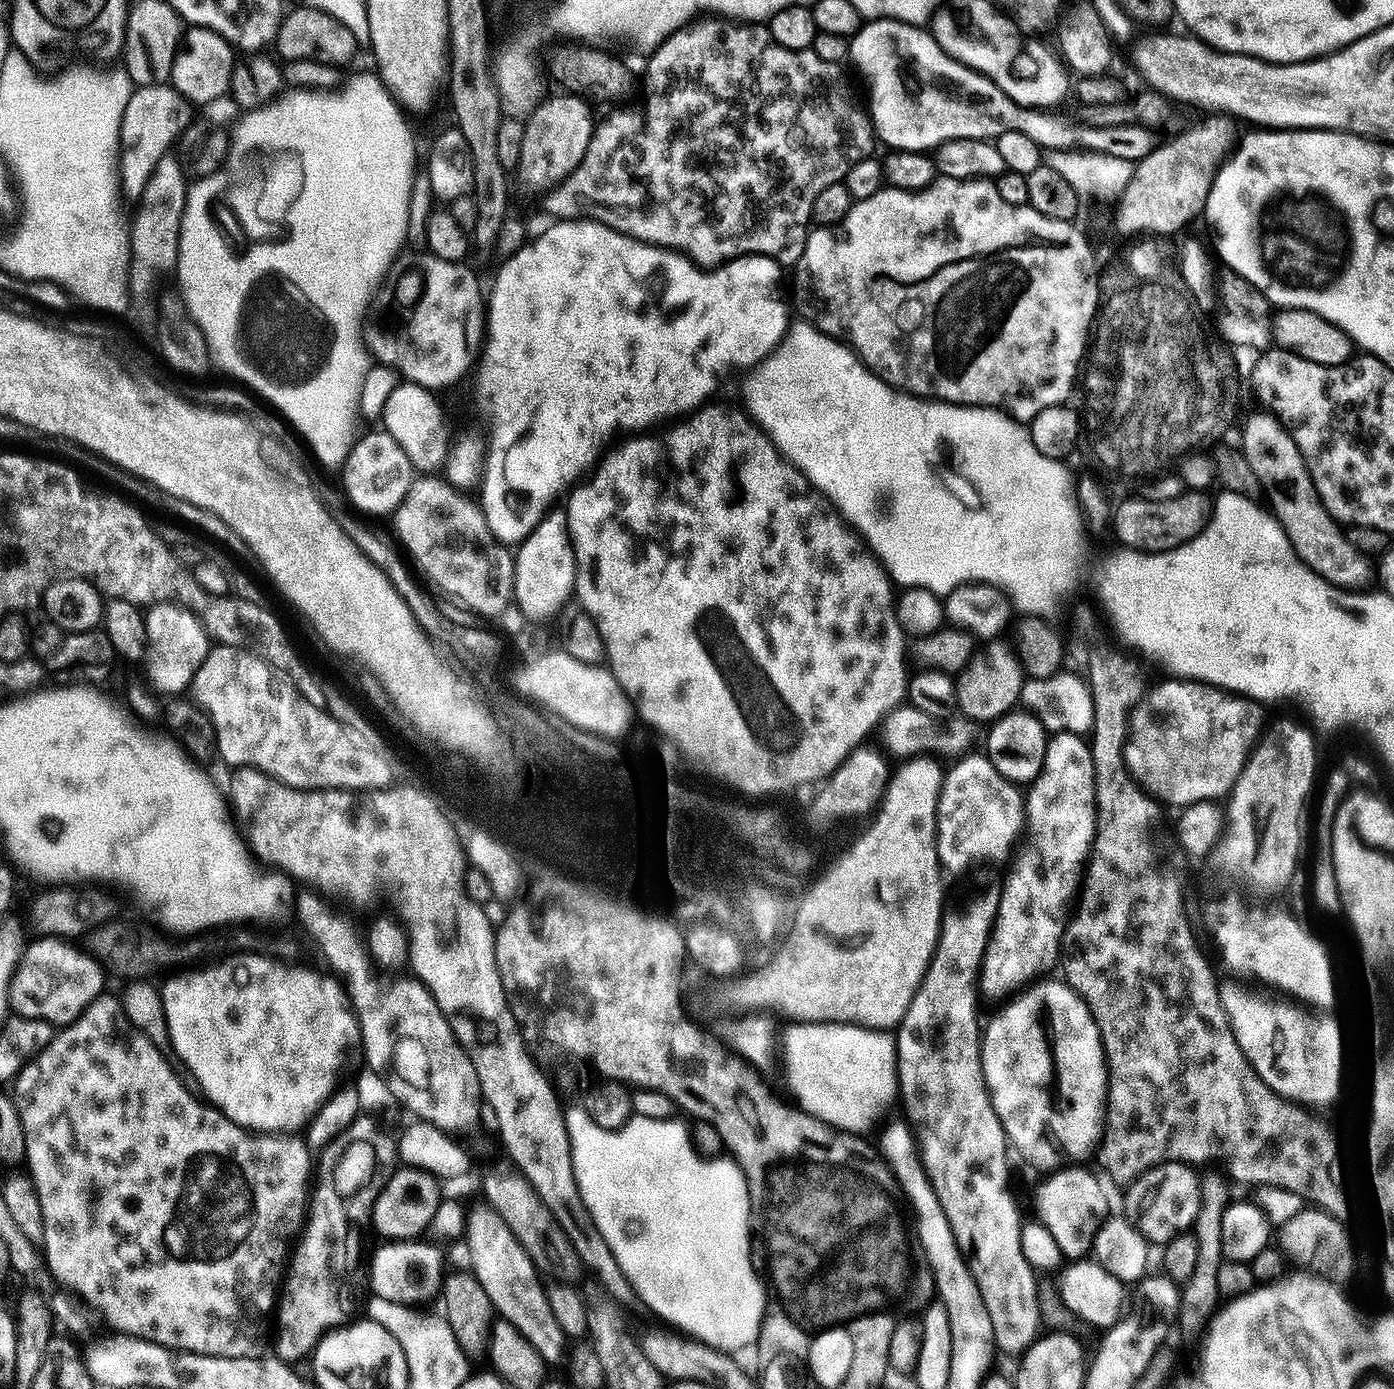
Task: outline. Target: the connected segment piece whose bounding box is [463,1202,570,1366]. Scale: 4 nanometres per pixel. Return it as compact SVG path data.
M480 1202L477 1208L467 1209L463 1239L468 1240L468 1260L472 1263L470 1271L478 1278L478 1282L482 1282L482 1290L486 1290L486 1298L490 1298L495 1315L510 1322L510 1326L514 1326L518 1334L522 1334L522 1338L526 1338L526 1342L538 1350L545 1365L558 1363L564 1356L564 1347L570 1344L569 1337L565 1336L562 1326L558 1326L554 1310L550 1310L541 1273L510 1226L502 1222L500 1215L487 1202Z

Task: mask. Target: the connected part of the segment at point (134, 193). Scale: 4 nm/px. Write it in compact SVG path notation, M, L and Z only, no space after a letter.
M171 83L145 84L137 87L132 93L130 102L126 102L126 114L122 114L122 130L120 131L120 186L129 201L139 200L146 186L146 178L158 166L164 156L169 155L168 148L177 143L180 133L193 123L193 105L181 92L176 91Z

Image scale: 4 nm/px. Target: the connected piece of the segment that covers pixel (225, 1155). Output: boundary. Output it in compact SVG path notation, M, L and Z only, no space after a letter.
M102 994L102 995L101 995L101 996L99 996L99 997L98 997L98 998L94 998L94 1002L90 1002L90 1006L86 1006L86 1010L82 1010L82 1014L81 1014L81 1015L80 1015L80 1017L79 1017L79 1018L77 1018L77 1019L76 1019L76 1020L73 1020L73 1021L72 1021L72 1023L70 1023L70 1024L66 1024L66 1025L63 1025L63 1027L61 1027L61 1028L60 1028L60 1029L59 1029L59 1031L57 1031L57 1032L56 1032L56 1033L55 1033L55 1035L53 1035L53 1038L52 1038L52 1040L51 1040L51 1041L50 1041L50 1043L48 1043L48 1045L47 1045L47 1046L46 1046L46 1050L42 1050L42 1051L41 1051L41 1052L40 1052L40 1053L38 1053L38 1054L37 1054L37 1056L36 1056L36 1057L35 1057L35 1058L34 1058L34 1059L32 1059L32 1061L31 1061L31 1062L29 1062L29 1064L28 1064L28 1065L27 1065L27 1066L25 1066L25 1067L24 1067L24 1069L23 1069L23 1070L22 1070L22 1071L21 1071L21 1072L19 1072L19 1074L17 1074L17 1076L16 1076L16 1079L15 1079L15 1081L14 1081L14 1083L13 1083L13 1084L12 1084L12 1085L11 1085L11 1088L12 1088L12 1087L13 1087L13 1088L12 1088L12 1089L10 1089L10 1092L11 1092L11 1095L12 1095L12 1096L13 1096L13 1097L14 1097L14 1099L15 1099L15 1102L16 1102L16 1105L17 1105L17 1106L18 1106L18 1110L19 1110L19 1111L20 1111L20 1117L21 1117L21 1118L22 1118L22 1130L26 1130L26 1171L27 1171L27 1173L28 1173L28 1175L29 1175L29 1176L31 1176L31 1177L32 1177L32 1181L33 1181L33 1182L34 1182L34 1190L38 1190L38 1202L42 1202L42 1226L43 1226L43 1227L44 1227L44 1240L43 1240L43 1243L42 1243L42 1260L43 1260L43 1263L44 1263L44 1264L45 1264L45 1265L46 1265L46 1268L47 1268L47 1271L48 1271L48 1272L49 1272L49 1273L50 1273L50 1276L51 1276L51 1279L52 1279L52 1280L53 1280L53 1281L55 1281L55 1282L56 1282L56 1280L57 1280L57 1282L58 1282L58 1283L60 1283L60 1284L58 1284L58 1285L59 1285L59 1287L60 1287L60 1288L61 1288L61 1289L64 1289L64 1290L67 1290L67 1291L68 1291L68 1292L70 1292L70 1293L72 1293L72 1294L75 1294L75 1295L76 1295L76 1296L77 1296L77 1297L79 1297L79 1299L80 1299L80 1300L81 1300L81 1301L83 1301L83 1302L84 1302L84 1304L86 1304L86 1305L87 1305L87 1306L88 1306L88 1308L90 1308L90 1309L91 1309L91 1311L92 1311L92 1312L93 1312L93 1313L96 1313L96 1314L98 1314L98 1312L101 1312L101 1314L102 1314L102 1315L104 1315L104 1320L105 1320L105 1322L106 1322L106 1323L108 1323L108 1324L110 1324L110 1325L111 1325L111 1326L112 1326L112 1327L114 1327L114 1328L116 1328L116 1329L114 1329L114 1330L115 1330L115 1331L116 1331L116 1332L117 1332L117 1333L120 1333L120 1334L123 1334L123 1335L125 1335L125 1336L136 1336L136 1337L137 1337L137 1338L139 1338L139 1339L140 1339L140 1340L149 1340L149 1341L150 1341L150 1342L154 1342L154 1343L155 1343L155 1344L161 1344L161 1345L162 1345L162 1346L166 1346L166 1347L167 1347L167 1348L177 1348L177 1349L178 1349L178 1350L179 1350L179 1352L193 1352L193 1353L194 1353L194 1354L206 1354L206 1355L207 1355L207 1356L213 1356L213 1357L214 1357L214 1358L250 1358L250 1357L251 1357L251 1356L259 1356L259 1355L261 1355L261 1353L263 1353L263 1352L264 1352L264 1351L265 1351L265 1349L267 1349L267 1348L264 1348L264 1347L266 1347L266 1346L267 1346L267 1344L268 1344L268 1347L269 1347L269 1344L270 1344L270 1325L271 1325L271 1324L272 1324L272 1323L273 1323L273 1320L274 1320L274 1313L275 1313L275 1311L276 1311L276 1309L277 1309L277 1307L278 1307L278 1289L279 1289L279 1288L280 1288L280 1287L281 1287L281 1284L282 1284L282 1273L283 1273L283 1272L284 1272L284 1271L285 1271L285 1268L286 1268L286 1257L287 1257L287 1256L288 1256L288 1255L289 1255L289 1252L290 1252L290 1249L291 1249L291 1248L292 1248L292 1247L293 1247L293 1244L294 1244L294 1241L295 1241L295 1240L296 1240L296 1239L297 1239L297 1237L299 1237L299 1235L300 1235L300 1233L301 1233L301 1231L302 1231L302 1229L303 1229L303 1226L304 1226L304 1224L305 1224L305 1217L306 1217L306 1213L307 1213L307 1210L308 1210L308 1208L309 1208L309 1201L310 1201L310 1181L311 1181L311 1180L312 1180L312 1179L313 1179L313 1176L314 1176L314 1156L313 1156L313 1153L312 1153L312 1152L311 1152L311 1151L310 1151L310 1149L309 1149L309 1147L308 1147L308 1145L307 1145L307 1143L305 1143L305 1141L304 1141L304 1140L303 1140L303 1139L301 1139L301 1137L300 1137L300 1136L299 1136L299 1135L296 1135L296 1134L261 1134L261 1133L259 1133L259 1132L250 1132L250 1131L248 1131L248 1129L246 1129L246 1128L243 1128L243 1127L242 1127L242 1126L238 1126L238 1125L237 1125L237 1124L236 1124L236 1123L235 1123L235 1122L234 1122L234 1121L232 1121L232 1120L231 1120L231 1119L230 1119L230 1118L226 1118L226 1117L225 1117L225 1116L224 1116L224 1114L223 1114L223 1113L222 1113L222 1112L219 1112L219 1111L218 1111L218 1109L217 1109L217 1108L213 1108L213 1107L212 1107L212 1105L211 1105L211 1104L209 1104L209 1103L207 1103L207 1102L205 1102L205 1101L204 1101L204 1100L203 1100L203 1099L201 1099L201 1097L200 1097L200 1096L199 1096L199 1095L197 1095L197 1093L196 1093L196 1092L195 1092L195 1091L193 1091L193 1089L192 1089L192 1088L191 1088L191 1087L189 1087L189 1088L190 1088L190 1089L188 1089L188 1088L187 1088L187 1086L186 1086L186 1085L184 1085L184 1084L183 1084L183 1082L182 1082L182 1081L180 1081L180 1076L179 1076L179 1074L178 1074L178 1073L176 1073L176 1072L175 1072L175 1070L174 1070L174 1069L172 1069L172 1064L173 1064L173 1061L172 1061L172 1060L171 1060L171 1059L169 1059L169 1060L170 1060L170 1061L168 1061L168 1060L167 1060L167 1059L168 1059L168 1058L169 1058L169 1057L168 1057L168 1056L167 1056L167 1055L165 1055L165 1053L162 1053L162 1052L159 1052L159 1050L158 1050L158 1049L157 1049L157 1048L156 1048L156 1047L155 1047L155 1046L154 1046L154 1042L150 1042L150 1038L146 1038L146 1037L145 1037L145 1036L144 1036L144 1035L142 1035L142 1034L141 1034L141 1033L140 1033L140 1032L138 1032L138 1031L136 1031L136 1029L135 1029L135 1028L133 1028L133 1027L132 1027L132 1023L130 1023L130 1021L129 1021L129 1020L128 1020L128 1019L127 1019L127 1018L126 1018L126 1014L125 1014L125 1013L124 1013L124 1006L123 1006L123 1003L122 1003L122 1002L121 1002L121 999L120 999L120 998L119 998L119 997L118 997L118 996L117 996L117 995L116 995L116 997L114 997L114 996L108 996L108 995L109 995L109 994Z

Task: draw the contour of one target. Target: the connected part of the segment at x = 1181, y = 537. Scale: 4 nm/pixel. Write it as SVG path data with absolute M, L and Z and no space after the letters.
M1186 490L1178 498L1166 502L1157 500L1124 500L1115 505L1110 524L1116 527L1116 536L1123 547L1135 548L1137 552L1165 552L1190 542L1206 526L1210 511L1210 500L1203 491Z

